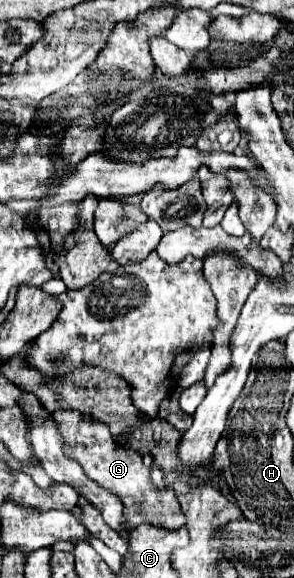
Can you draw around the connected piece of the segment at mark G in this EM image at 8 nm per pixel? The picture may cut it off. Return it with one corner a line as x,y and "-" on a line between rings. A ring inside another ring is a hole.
62,409
62,413
54,413
54,419
60,423
62,429
62,443
64,443
64,453
68,457
74,457
80,461
84,467
86,475
102,485
104,489
116,493
122,503
124,503
124,517
130,527
142,525
142,523
152,523
152,525
162,525
168,529
178,529
186,523
186,517
182,517
182,509
178,509
178,499
174,497
174,489
164,489
156,491
150,483
150,469
142,463
142,457
136,451
130,449
120,449
114,437
110,435
110,429
92,419
92,417
82,417
82,413
74,413

